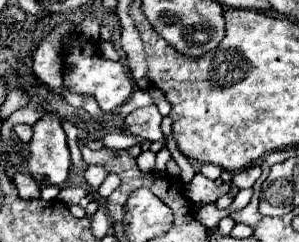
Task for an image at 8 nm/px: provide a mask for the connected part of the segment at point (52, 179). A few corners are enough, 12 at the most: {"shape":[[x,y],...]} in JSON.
{"shape":[[44,114],[26,168],[40,186],[62,186],[72,166],[58,116]]}

